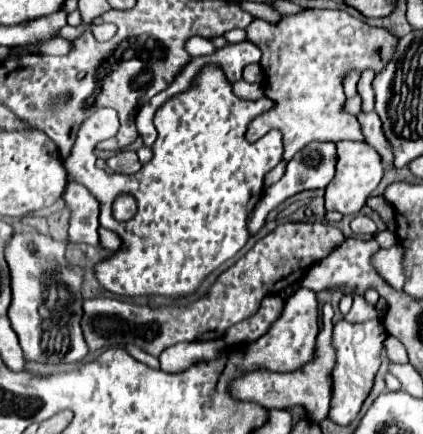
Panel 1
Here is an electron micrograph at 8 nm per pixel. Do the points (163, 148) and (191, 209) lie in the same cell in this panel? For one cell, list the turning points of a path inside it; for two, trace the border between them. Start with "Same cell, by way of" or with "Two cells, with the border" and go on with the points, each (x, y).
Same cell, by way of (171, 198), (181, 214)

